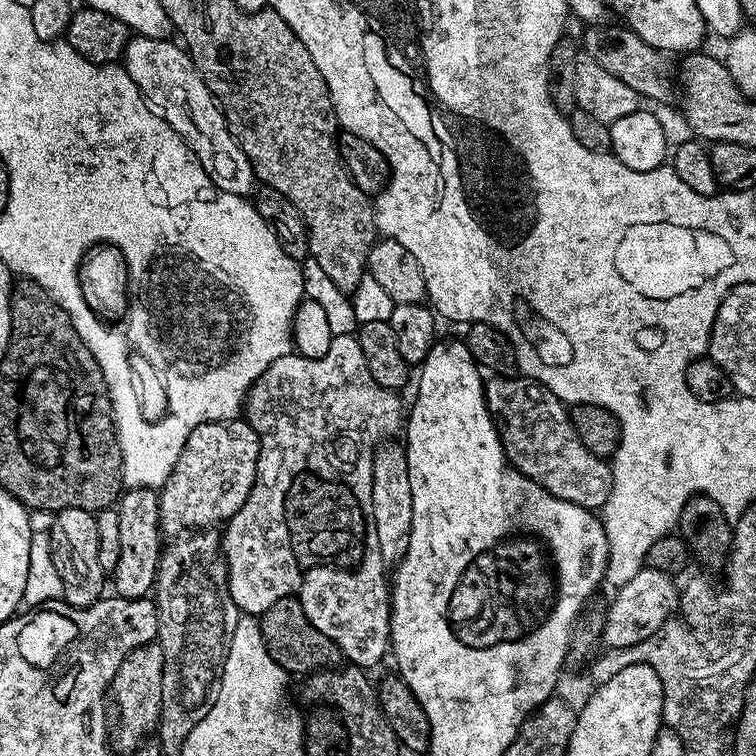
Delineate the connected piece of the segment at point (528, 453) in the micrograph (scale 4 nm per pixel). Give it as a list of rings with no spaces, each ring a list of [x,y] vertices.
[[[495,374],[484,380],[484,401],[512,467],[538,482],[538,486],[554,494],[554,498],[574,502],[589,510],[603,509],[612,489],[611,463],[590,454],[590,450],[578,442],[564,401],[535,380]]]

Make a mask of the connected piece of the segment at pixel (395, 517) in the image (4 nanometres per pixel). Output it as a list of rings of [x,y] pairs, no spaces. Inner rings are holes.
[[[381,442],[372,453],[372,505],[374,531],[378,534],[378,550],[385,565],[392,566],[408,552],[410,530],[414,522],[414,494],[410,494],[410,466],[403,443]]]

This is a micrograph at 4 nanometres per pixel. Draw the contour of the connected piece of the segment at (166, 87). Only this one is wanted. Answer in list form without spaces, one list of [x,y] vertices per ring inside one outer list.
[[[133,35],[124,48],[122,67],[130,74],[130,78],[134,78],[134,86],[138,86],[138,90],[147,100],[150,110],[154,114],[158,114],[158,118],[162,118],[162,122],[166,122],[166,126],[170,126],[170,130],[174,130],[181,136],[186,142],[186,146],[190,146],[190,150],[194,150],[196,161],[200,163],[202,170],[206,170],[210,182],[214,182],[214,186],[218,186],[218,190],[222,190],[226,194],[247,197],[257,183],[256,173],[250,166],[250,158],[246,158],[246,154],[242,154],[238,142],[230,134],[224,121],[224,114],[220,111],[220,105],[217,104],[212,92],[206,86],[202,74],[198,74],[187,51],[179,43],[171,44],[170,41],[171,39],[168,38],[155,40],[149,36]]]

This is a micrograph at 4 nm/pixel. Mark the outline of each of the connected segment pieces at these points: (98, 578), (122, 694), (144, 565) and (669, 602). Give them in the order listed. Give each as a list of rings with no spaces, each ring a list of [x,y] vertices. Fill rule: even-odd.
[[[67,508],[51,517],[52,528],[47,529],[52,561],[62,578],[63,600],[75,608],[85,608],[105,595],[106,573],[98,562],[98,522],[93,513]]]
[[[156,642],[134,649],[124,659],[122,666],[118,666],[118,674],[114,674],[106,697],[110,736],[117,745],[120,743],[124,748],[135,750],[147,737],[144,736],[147,732],[157,731],[162,710],[163,669],[164,651]]]
[[[128,488],[115,505],[118,514],[119,549],[118,566],[110,573],[110,584],[115,595],[137,600],[148,596],[156,583],[162,555],[160,531],[160,498],[150,488]]]
[[[647,566],[642,570],[633,571],[630,582],[626,586],[615,589],[616,597],[612,600],[612,605],[607,605],[604,613],[604,636],[603,643],[609,649],[625,648],[634,646],[650,634],[654,634],[667,622],[668,617],[677,611],[676,603],[680,600],[680,592],[676,589],[676,584],[671,575],[657,568]]]

